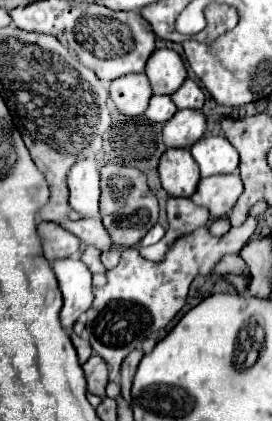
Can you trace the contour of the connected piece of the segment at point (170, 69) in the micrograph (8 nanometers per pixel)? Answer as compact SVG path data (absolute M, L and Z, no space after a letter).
M154 50L146 62L146 76L154 94L174 94L186 80L186 66L174 50Z

